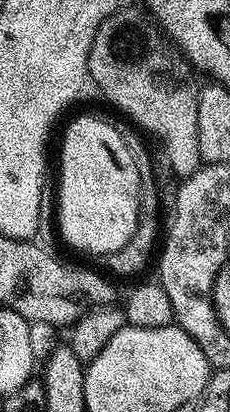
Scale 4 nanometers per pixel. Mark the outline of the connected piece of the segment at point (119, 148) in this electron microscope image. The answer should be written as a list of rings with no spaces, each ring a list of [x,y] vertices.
[[[77,116],[66,126],[61,140],[61,197],[57,200],[57,220],[61,223],[62,238],[71,247],[104,258],[127,246],[137,225],[140,185],[135,158],[131,158],[131,150],[127,150],[127,142],[123,142],[116,123],[108,124],[97,116]]]

